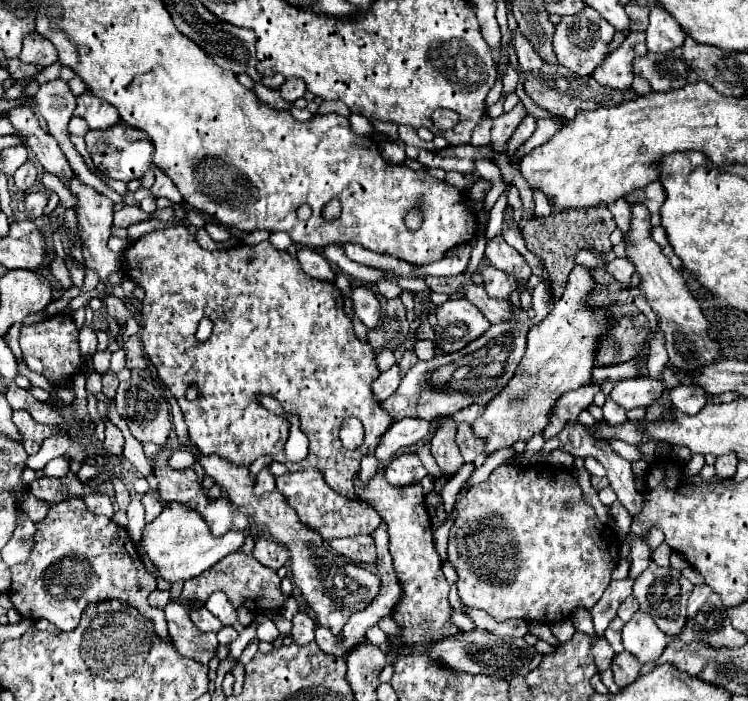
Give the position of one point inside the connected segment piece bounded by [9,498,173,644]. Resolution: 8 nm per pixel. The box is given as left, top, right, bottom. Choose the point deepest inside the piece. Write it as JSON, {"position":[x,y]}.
{"position":[78,558]}

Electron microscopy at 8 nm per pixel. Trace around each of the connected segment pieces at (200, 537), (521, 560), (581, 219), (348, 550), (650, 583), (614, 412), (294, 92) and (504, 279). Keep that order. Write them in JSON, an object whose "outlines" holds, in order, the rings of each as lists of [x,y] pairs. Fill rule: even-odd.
{"outlines":[[[[167,504],[153,522],[145,524],[143,538],[137,542],[137,548],[141,550],[143,560],[151,562],[163,580],[167,580],[167,582],[183,580],[185,582],[189,578],[203,574],[213,564],[217,564],[221,558],[235,552],[243,544],[247,534],[257,536],[257,530],[251,528],[249,532],[227,532],[221,538],[213,538],[205,520],[197,512],[193,512],[189,506]]],[[[541,462],[541,464],[533,464],[533,466],[513,466],[513,464],[503,464],[499,468],[495,468],[491,472],[491,476],[481,482],[481,484],[475,484],[463,498],[461,502],[457,504],[457,520],[451,528],[451,534],[449,534],[449,548],[447,548],[447,556],[449,560],[453,562],[455,570],[457,570],[457,592],[459,592],[459,598],[465,606],[473,606],[473,608],[481,608],[485,610],[489,616],[493,616],[497,622],[505,622],[505,620],[511,620],[511,618],[521,618],[521,620],[527,620],[527,622],[541,622],[541,624],[553,624],[553,622],[559,622],[559,620],[565,620],[573,610],[577,608],[583,608],[583,610],[591,610],[599,598],[603,596],[605,588],[609,586],[611,582],[611,572],[613,568],[617,566],[619,562],[619,538],[617,534],[607,528],[605,524],[601,524],[601,520],[597,518],[595,510],[585,502],[583,498],[583,490],[577,482],[577,478],[571,474],[571,470],[565,470],[565,468],[555,468],[547,462]]],[[[597,204],[593,208],[569,208],[565,212],[553,212],[549,218],[541,220],[529,220],[521,234],[527,242],[527,248],[545,262],[545,268],[549,272],[551,293],[554,299],[558,300],[563,295],[568,277],[575,267],[574,257],[582,248],[591,247],[596,251],[609,252],[611,242],[609,234],[617,228],[611,212],[607,210],[607,204]],[[579,230],[591,230],[591,233],[582,233]]],[[[353,536],[353,538],[337,538],[329,542],[333,550],[339,554],[347,556],[353,562],[363,562],[363,564],[375,564],[377,554],[375,554],[375,542],[373,536]]],[[[651,562],[651,566],[635,580],[633,584],[633,596],[639,602],[639,610],[645,614],[651,614],[655,624],[665,630],[665,634],[681,632],[685,624],[685,604],[691,596],[693,584],[675,568],[659,568]]],[[[607,400],[603,406],[603,414],[605,414],[605,422],[609,426],[619,426],[627,422],[627,410],[621,408],[619,404],[615,404],[613,400]]],[[[289,78],[289,80],[285,80],[285,84],[279,88],[279,92],[281,92],[281,98],[283,98],[283,100],[287,100],[287,102],[295,102],[297,98],[303,96],[303,92],[305,92],[305,84],[303,84],[303,80]]],[[[479,266],[481,274],[483,274],[483,282],[485,282],[485,292],[491,298],[497,300],[507,300],[511,292],[515,292],[517,282],[513,280],[513,276],[509,276],[507,272],[501,272],[493,266]]]]}

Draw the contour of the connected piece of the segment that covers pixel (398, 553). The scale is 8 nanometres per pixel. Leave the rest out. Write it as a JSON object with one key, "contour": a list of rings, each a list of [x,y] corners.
{"contour":[[[377,474],[367,486],[357,484],[355,490],[361,500],[377,508],[377,514],[389,526],[389,552],[393,556],[397,576],[403,584],[403,598],[393,614],[395,622],[399,622],[403,628],[403,636],[391,636],[391,640],[407,644],[427,644],[429,640],[441,640],[441,636],[457,634],[459,628],[449,620],[453,612],[447,600],[449,582],[443,576],[441,560],[435,550],[433,526],[427,516],[421,486],[413,484],[409,488],[393,488],[391,484],[385,484],[383,474]]]}

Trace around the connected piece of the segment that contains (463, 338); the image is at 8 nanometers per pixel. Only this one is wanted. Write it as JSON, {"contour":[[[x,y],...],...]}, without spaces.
{"contour":[[[447,300],[437,308],[437,342],[443,352],[457,352],[475,338],[483,336],[491,322],[469,300]]]}

